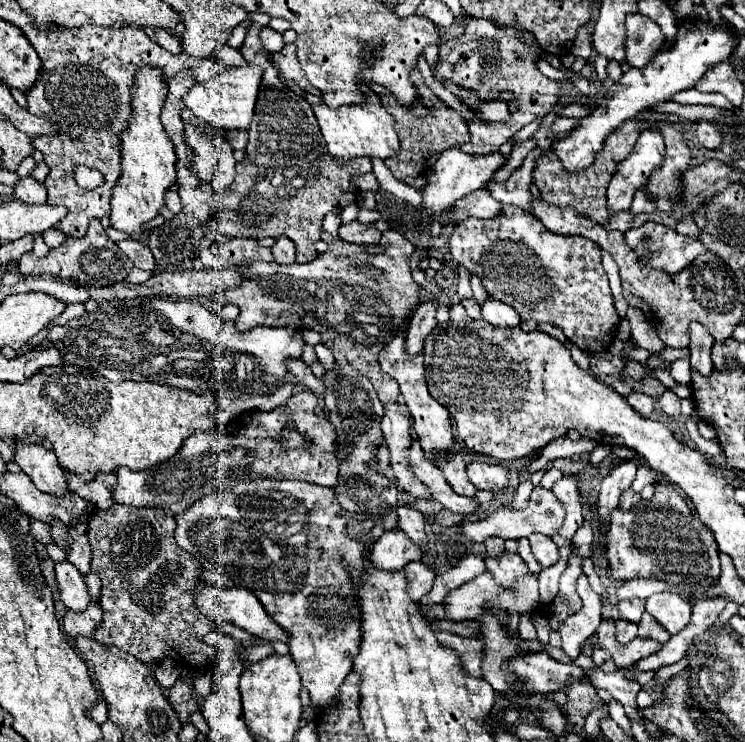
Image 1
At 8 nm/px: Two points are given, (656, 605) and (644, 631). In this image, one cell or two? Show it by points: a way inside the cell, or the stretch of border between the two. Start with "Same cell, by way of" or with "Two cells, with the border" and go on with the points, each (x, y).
Two cells, with the border (646, 611), (672, 635)

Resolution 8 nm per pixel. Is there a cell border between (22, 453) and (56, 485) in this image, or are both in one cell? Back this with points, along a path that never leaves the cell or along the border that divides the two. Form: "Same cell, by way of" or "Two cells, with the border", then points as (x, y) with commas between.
Same cell, by way of (43, 467)

